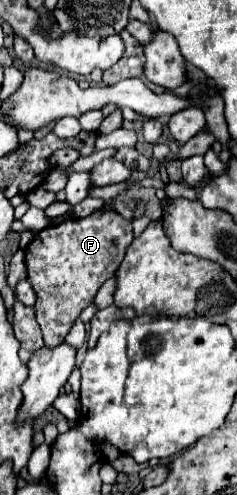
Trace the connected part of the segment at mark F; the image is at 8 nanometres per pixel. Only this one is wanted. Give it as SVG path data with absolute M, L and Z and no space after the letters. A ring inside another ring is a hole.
M95 210L87 218L63 220L33 236L25 248L25 266L27 280L37 294L35 314L47 348L55 348L61 340L65 340L69 328L79 318L83 308L93 302L101 284L115 274L131 242L131 222L115 210Z

